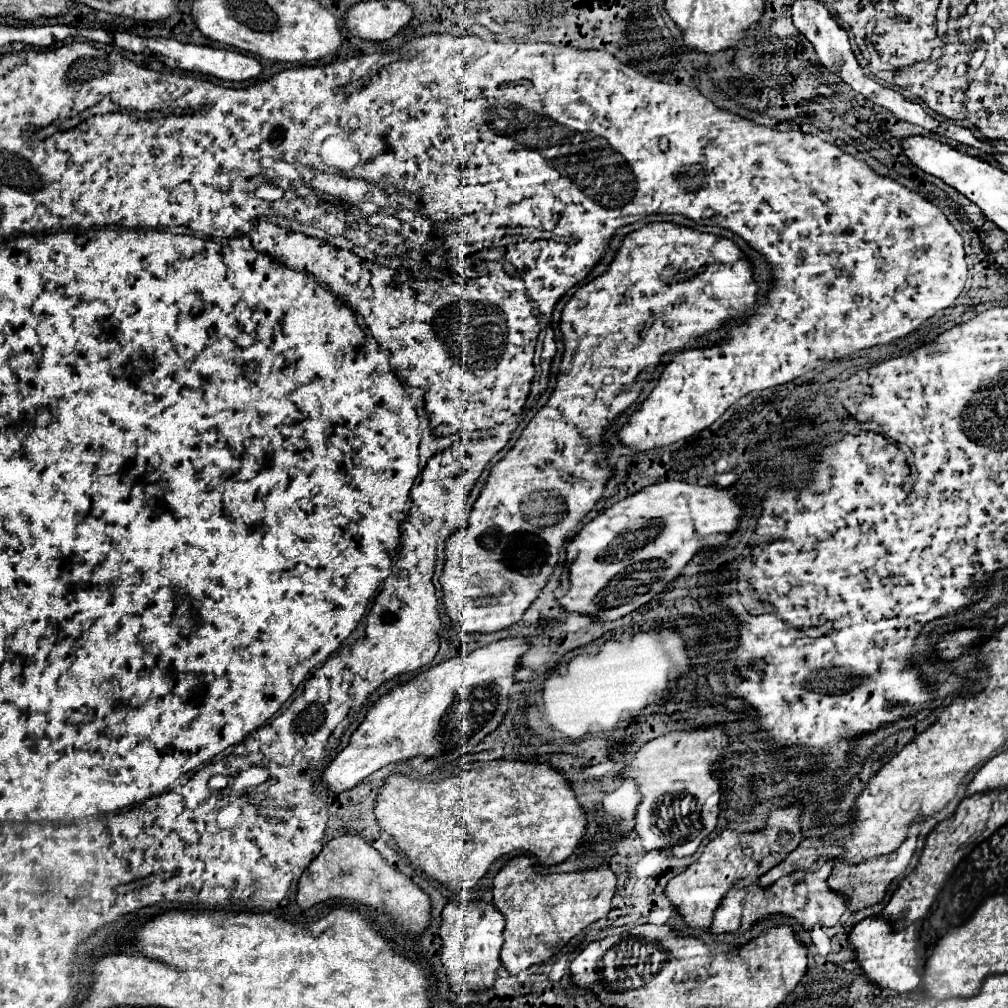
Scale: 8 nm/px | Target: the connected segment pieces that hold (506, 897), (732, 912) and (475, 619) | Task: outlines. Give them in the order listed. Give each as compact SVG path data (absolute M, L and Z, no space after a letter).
M518 856L510 860L494 878L494 906L504 914L508 920L508 940L524 928L524 932L548 932L548 944L566 944L572 936L580 930L590 926L592 922L606 918L612 910L612 896L616 892L616 874L612 870L592 870L592 872L570 872L570 874L550 874L540 876L536 874L534 866L530 864L528 856Z
M828 860L818 872L792 872L784 878L780 878L772 888L760 888L758 882L754 882L748 888L734 886L728 896L720 902L710 932L712 934L732 934L732 932L748 932L758 920L782 914L788 918L794 918L798 924L802 924L806 930L812 930L814 926L838 926L840 916L846 912L844 898L836 896L826 884L834 862Z
M670 222L646 224L626 236L608 272L576 290L562 312L560 330L566 350L556 390L526 426L516 446L492 468L472 508L468 528L456 530L446 542L446 564L440 576L442 602L456 632L464 636L488 634L520 622L552 574L552 568L544 570L542 566L556 566L567 534L594 508L612 474L606 462L608 448L602 444L604 430L636 402L662 354L690 346L692 340L720 328L730 316L752 308L756 290L750 260L732 240Z

